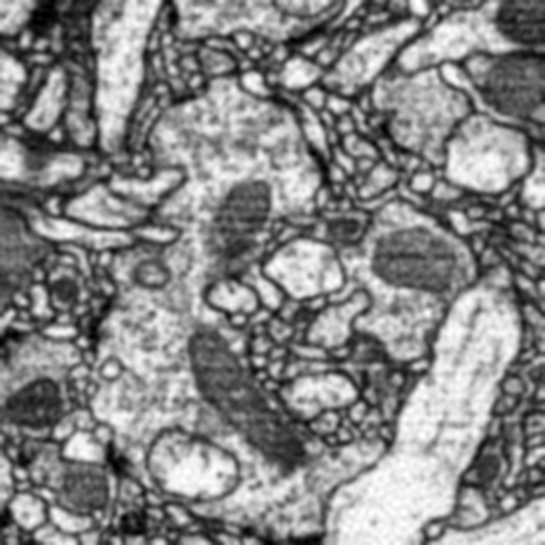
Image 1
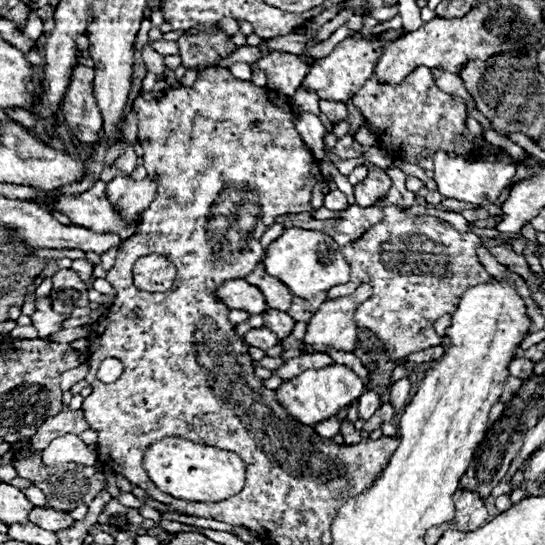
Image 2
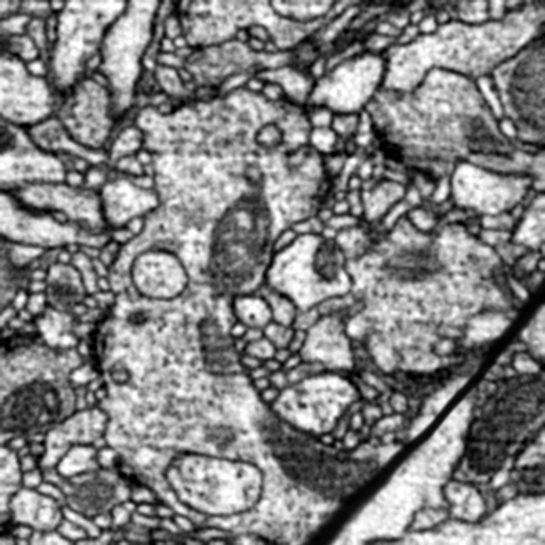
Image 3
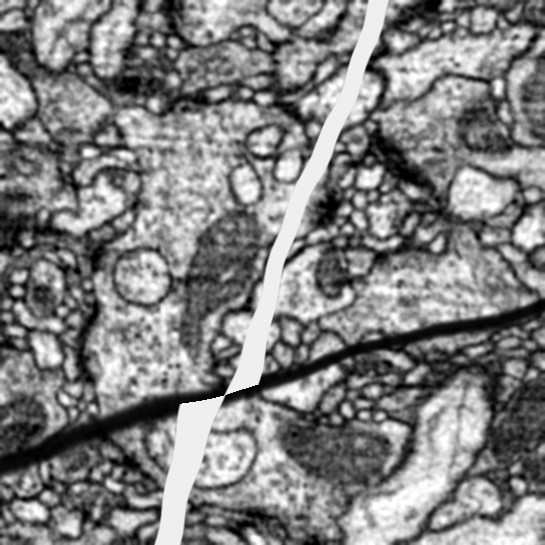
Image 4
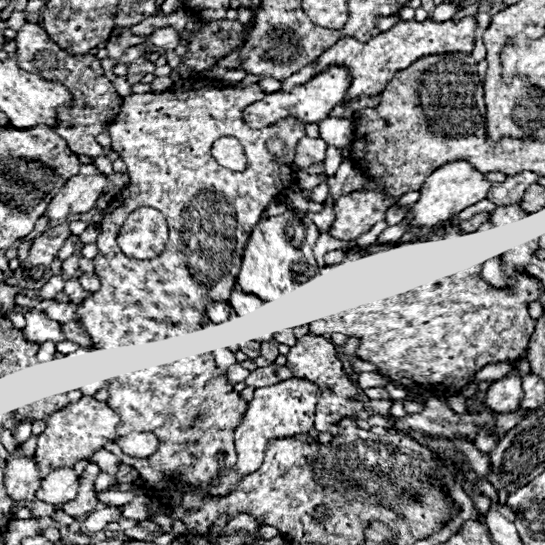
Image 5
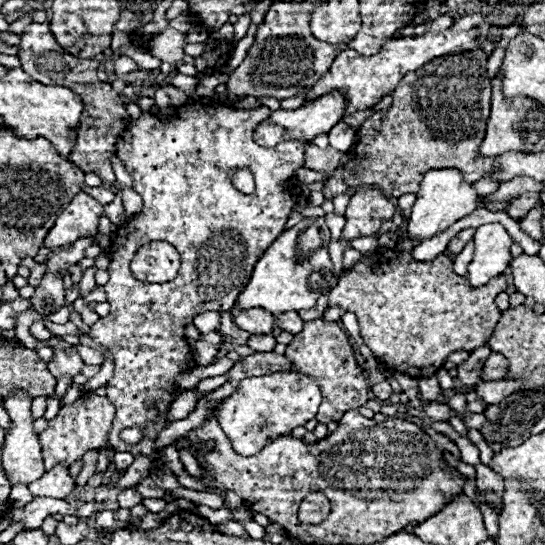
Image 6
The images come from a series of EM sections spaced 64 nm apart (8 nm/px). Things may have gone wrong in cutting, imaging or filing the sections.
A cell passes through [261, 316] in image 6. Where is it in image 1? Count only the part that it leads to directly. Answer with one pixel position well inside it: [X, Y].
[233, 297]

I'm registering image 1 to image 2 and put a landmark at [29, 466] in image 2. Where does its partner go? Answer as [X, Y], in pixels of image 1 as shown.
[45, 468]

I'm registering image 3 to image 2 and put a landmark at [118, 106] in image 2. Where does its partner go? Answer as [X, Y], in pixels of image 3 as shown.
[125, 117]

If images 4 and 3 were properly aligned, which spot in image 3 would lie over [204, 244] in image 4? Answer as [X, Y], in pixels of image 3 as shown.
[216, 239]

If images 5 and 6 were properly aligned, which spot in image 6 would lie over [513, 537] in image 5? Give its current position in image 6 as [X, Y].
[501, 504]

